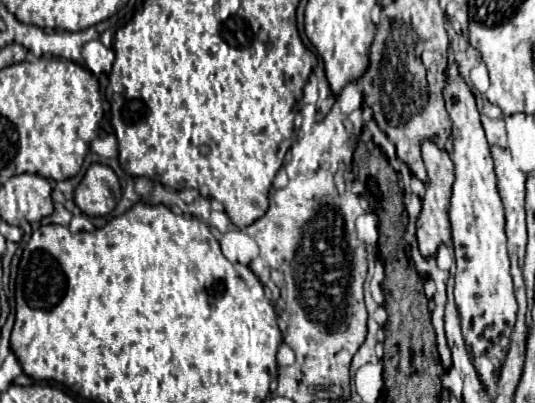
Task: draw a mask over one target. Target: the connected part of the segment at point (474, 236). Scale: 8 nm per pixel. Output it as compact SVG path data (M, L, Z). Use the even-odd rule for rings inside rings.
M450 71L452 77L446 77L446 109L452 119L452 139L454 139L454 193L450 205L450 223L452 223L452 241L456 255L456 287L454 297L462 317L462 333L470 359L486 387L498 379L498 369L492 367L490 359L498 357L504 361L508 351L508 335L512 333L516 321L516 297L510 277L510 261L506 251L506 233L504 233L504 209L496 189L494 163L490 147L480 123L480 113L474 103L474 95L464 79Z

